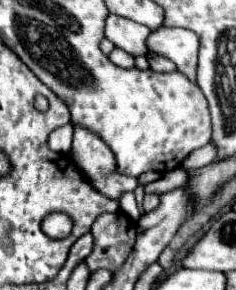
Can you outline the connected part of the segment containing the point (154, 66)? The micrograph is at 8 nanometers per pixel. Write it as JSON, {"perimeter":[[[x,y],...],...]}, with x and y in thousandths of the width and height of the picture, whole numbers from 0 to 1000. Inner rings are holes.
{"perimeter":[[[636,190],[627,197],[627,217],[636,217],[636,238],[644,245],[669,245],[669,252],[703,252],[703,245],[737,245],[746,238],[737,217],[720,217],[712,203],[669,197],[669,190]]]}

